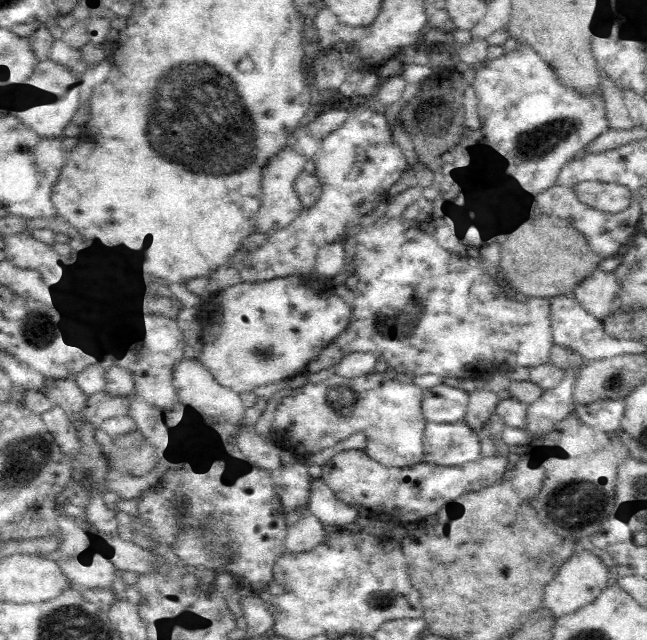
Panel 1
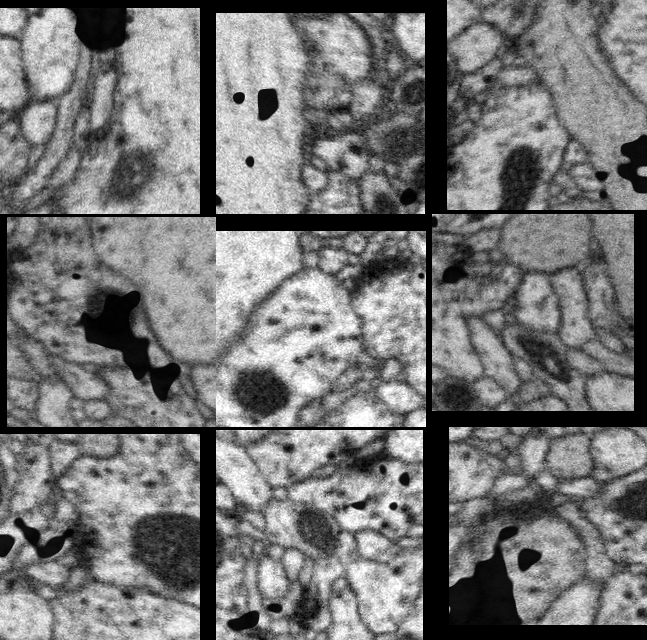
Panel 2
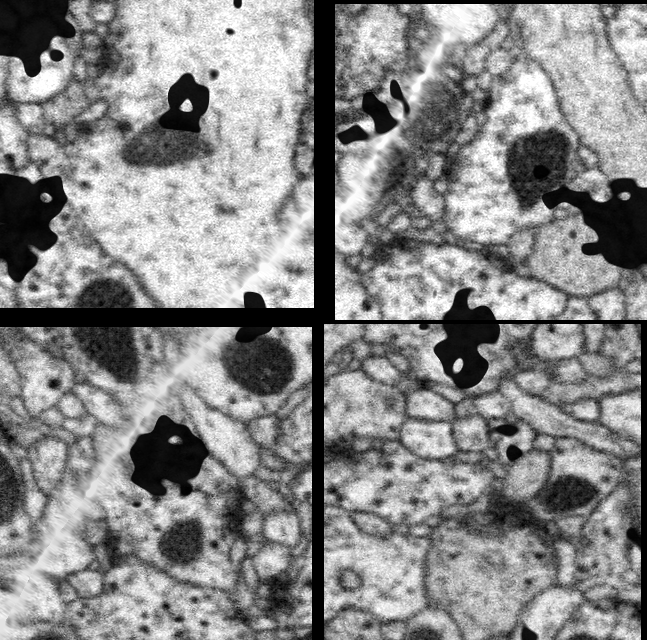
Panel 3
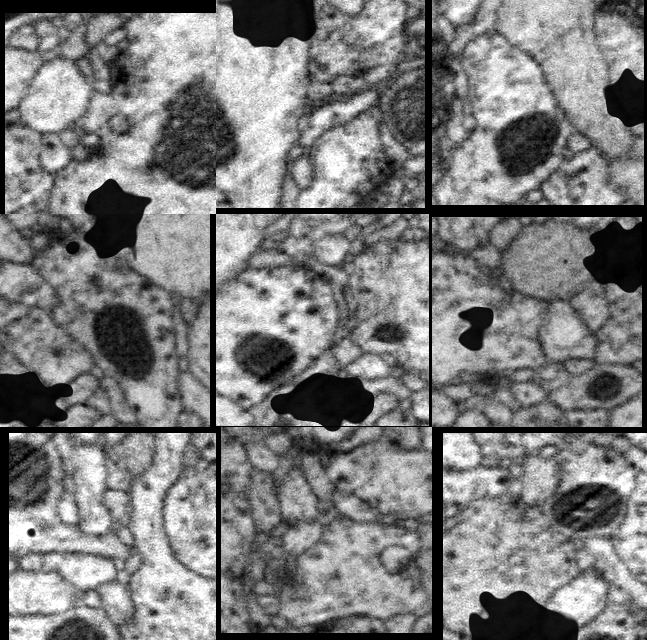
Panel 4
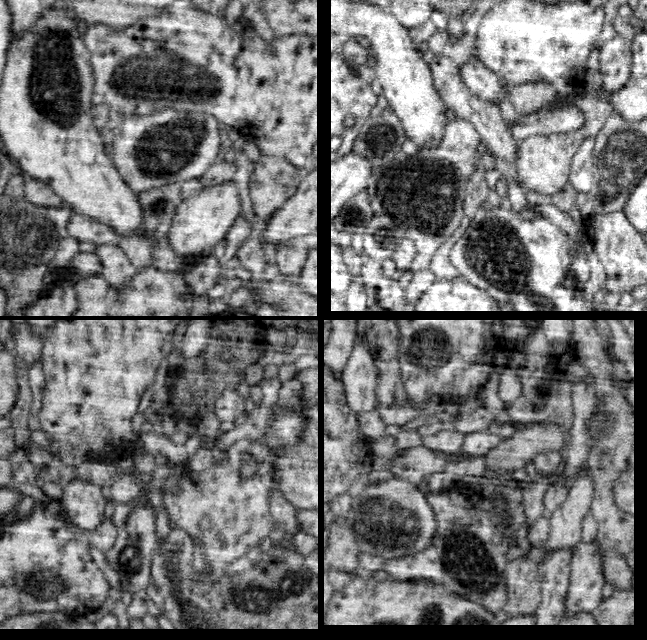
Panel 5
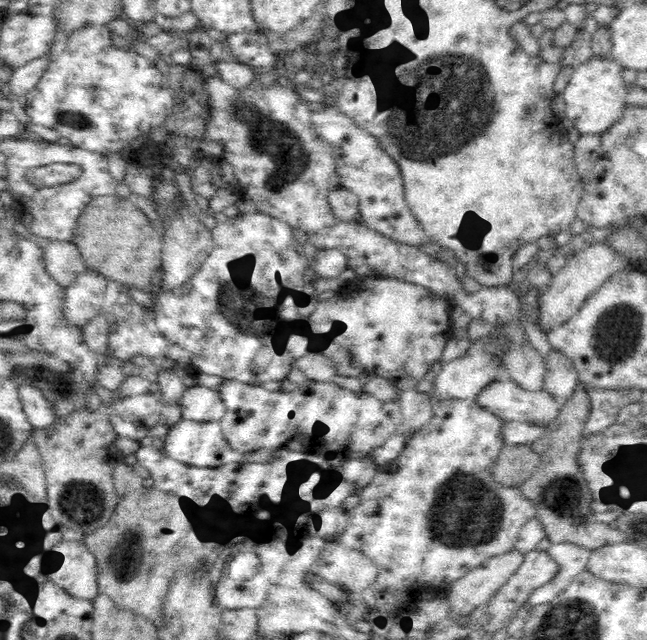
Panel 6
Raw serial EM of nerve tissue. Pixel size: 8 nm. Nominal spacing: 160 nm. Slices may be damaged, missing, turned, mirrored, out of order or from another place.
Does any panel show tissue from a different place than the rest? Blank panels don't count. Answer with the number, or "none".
5

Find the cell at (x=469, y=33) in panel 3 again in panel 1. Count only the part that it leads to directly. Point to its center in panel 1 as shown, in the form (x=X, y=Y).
(x=466, y=11)

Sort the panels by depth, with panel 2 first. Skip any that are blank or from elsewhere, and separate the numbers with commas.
2, 3, 4, 1, 6

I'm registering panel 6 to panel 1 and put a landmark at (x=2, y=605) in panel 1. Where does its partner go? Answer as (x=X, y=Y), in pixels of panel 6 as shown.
(x=639, y=600)

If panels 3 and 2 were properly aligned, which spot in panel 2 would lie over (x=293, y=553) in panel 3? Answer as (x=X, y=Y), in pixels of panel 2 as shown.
(x=299, y=565)

